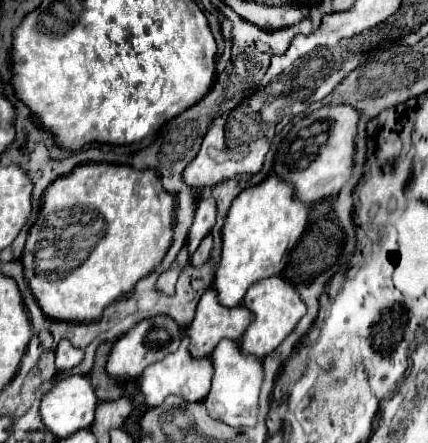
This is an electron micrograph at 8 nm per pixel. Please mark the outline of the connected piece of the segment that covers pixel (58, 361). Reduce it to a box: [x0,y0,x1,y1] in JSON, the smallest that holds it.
[55,339,83,371]

